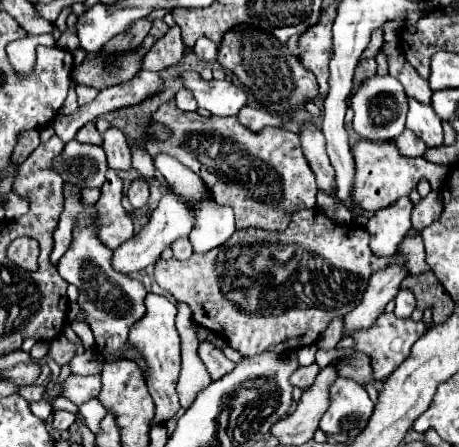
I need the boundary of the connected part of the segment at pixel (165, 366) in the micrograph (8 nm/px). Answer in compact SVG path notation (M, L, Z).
M150 292L146 296L146 310L148 310L148 314L142 318L142 322L138 322L130 330L126 348L138 350L146 362L146 382L148 382L148 390L156 404L156 414L152 420L152 426L160 426L160 424L168 422L170 418L174 418L176 412L180 410L178 396L176 396L176 380L180 374L180 338L178 338L178 332L174 326L176 306L166 296Z

